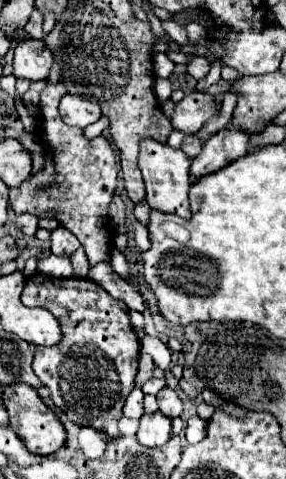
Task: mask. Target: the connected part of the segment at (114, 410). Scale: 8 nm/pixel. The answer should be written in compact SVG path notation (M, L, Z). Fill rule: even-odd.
M33 274L25 282L21 302L29 308L47 308L61 324L63 338L59 344L49 348L37 348L33 358L33 372L51 390L51 400L61 408L67 418L79 426L91 426L105 432L109 438L119 438L117 422L121 418L121 408L127 394L135 386L135 374L139 366L139 338L129 322L127 306L121 300L109 296L99 284L89 278L51 278L43 274Z

